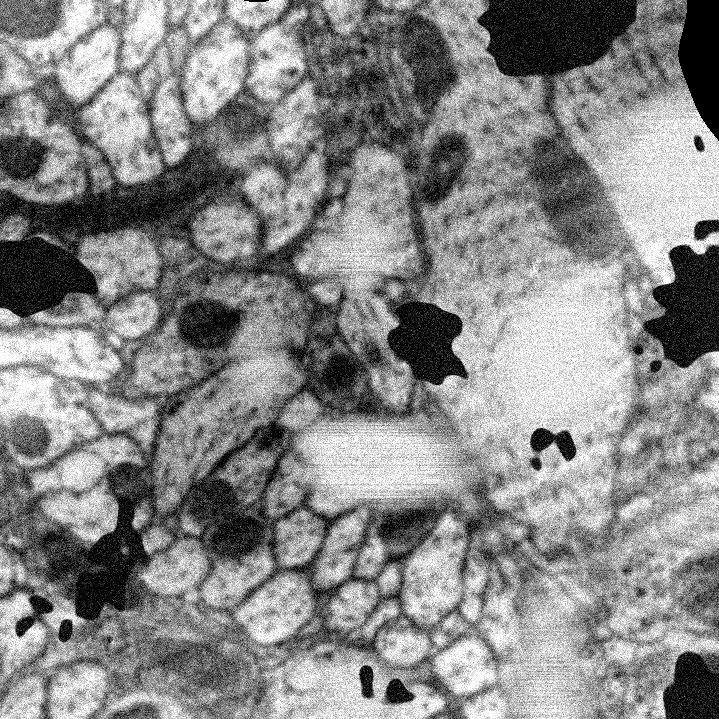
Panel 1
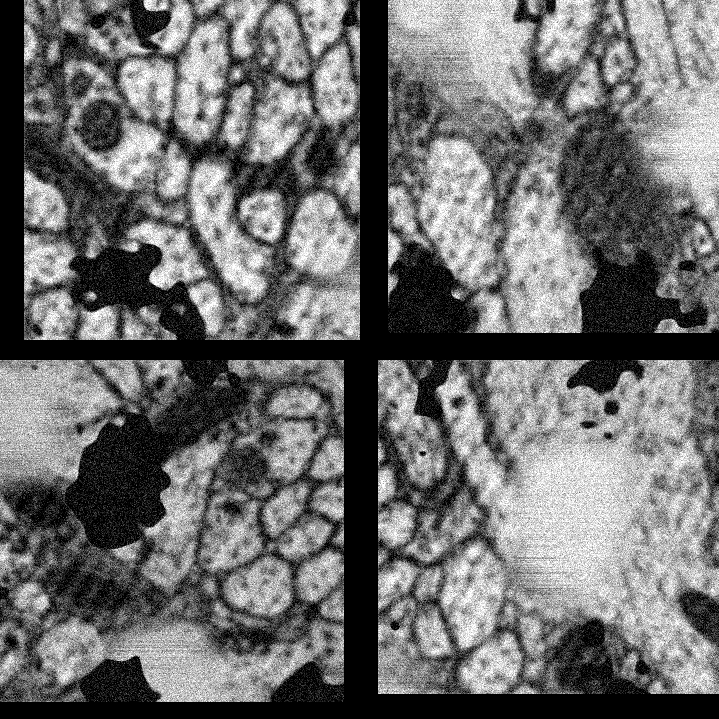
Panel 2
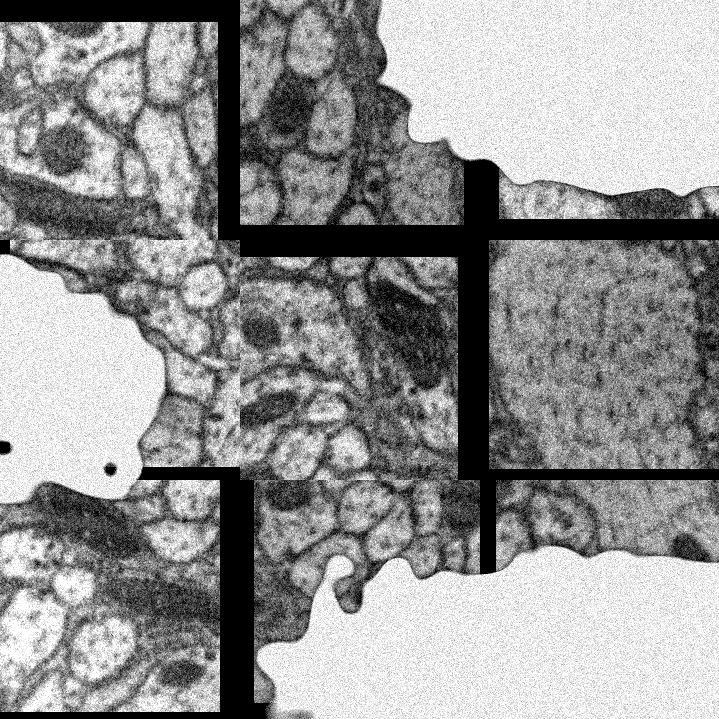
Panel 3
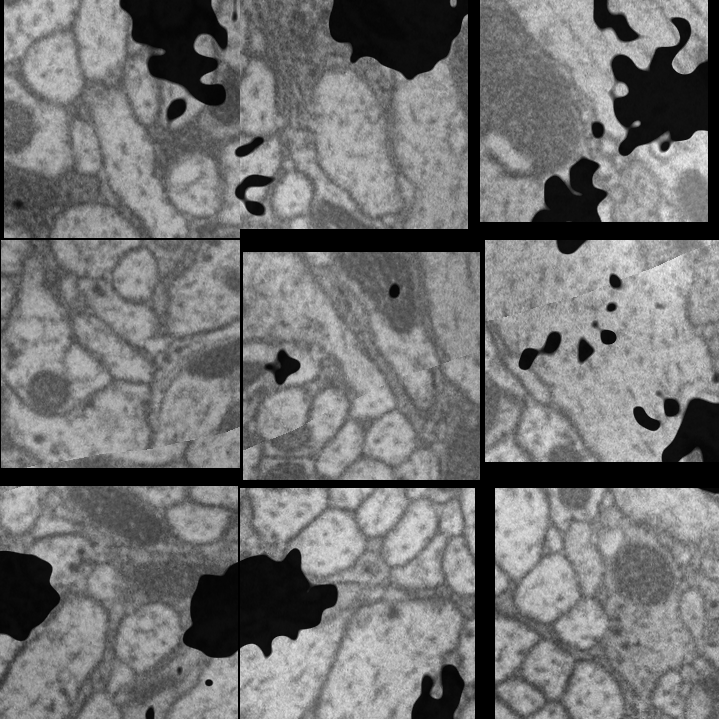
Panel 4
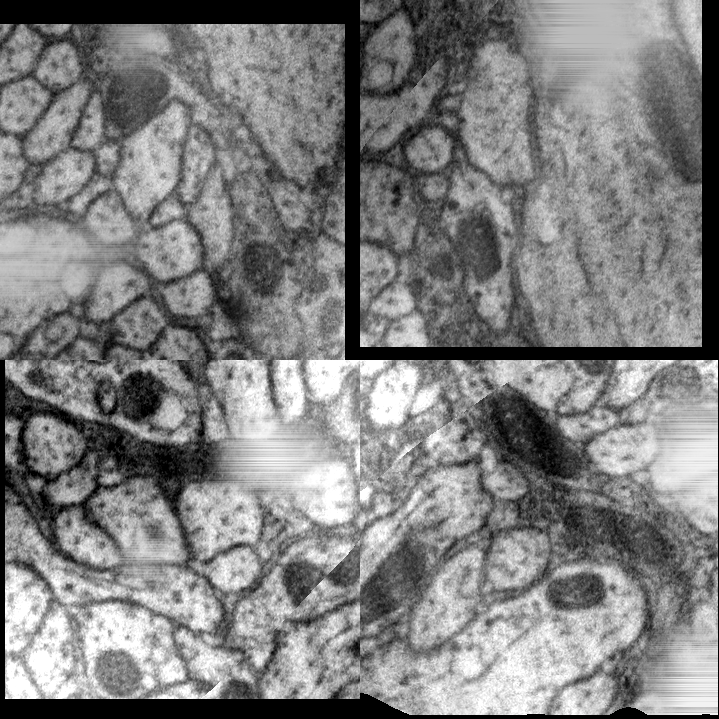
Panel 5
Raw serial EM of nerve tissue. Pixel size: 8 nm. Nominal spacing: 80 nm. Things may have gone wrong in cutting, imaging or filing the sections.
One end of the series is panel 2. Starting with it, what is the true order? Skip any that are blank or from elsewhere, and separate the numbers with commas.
2, 4, 3, 5, 1

